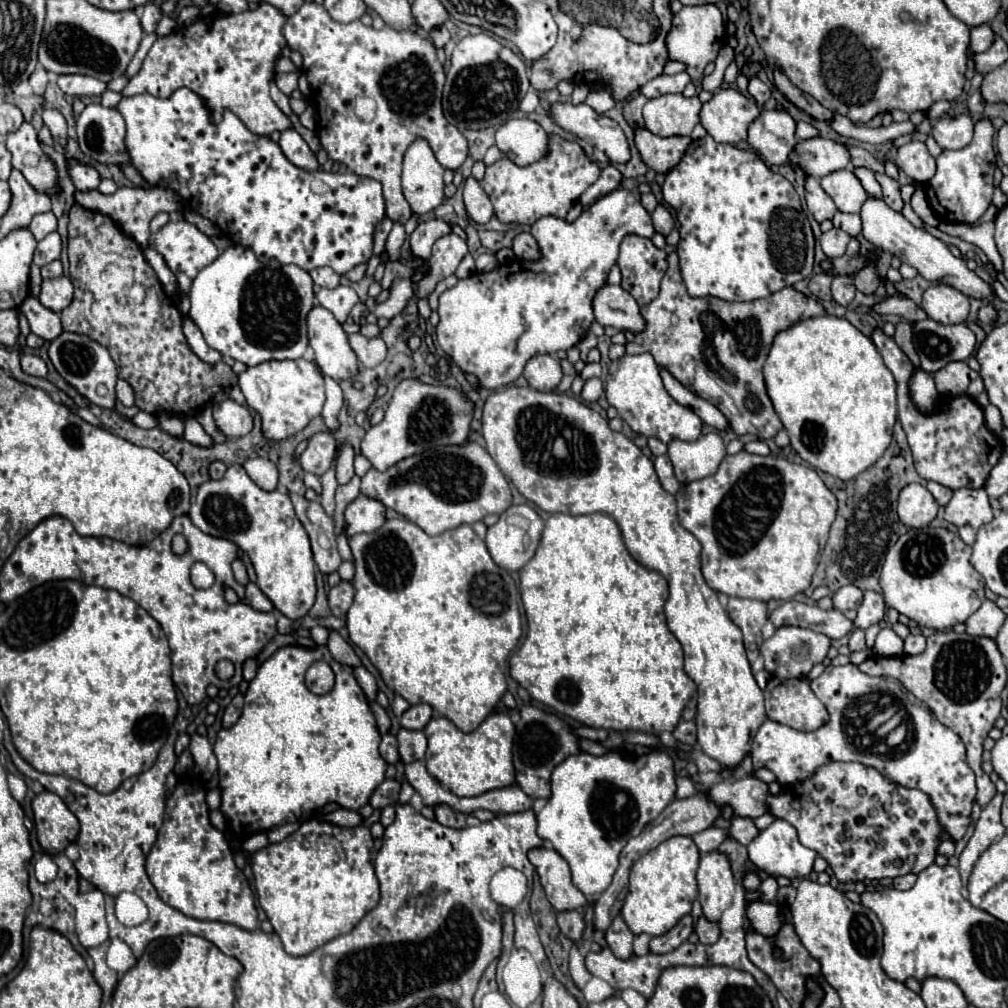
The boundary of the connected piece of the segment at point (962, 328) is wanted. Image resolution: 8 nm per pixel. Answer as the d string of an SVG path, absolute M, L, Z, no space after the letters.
M928 318L928 320L914 324L914 348L920 358L920 368L928 374L934 374L950 362L966 362L972 356L972 352L976 350L976 336L964 322L954 324L954 326L944 326L940 322Z

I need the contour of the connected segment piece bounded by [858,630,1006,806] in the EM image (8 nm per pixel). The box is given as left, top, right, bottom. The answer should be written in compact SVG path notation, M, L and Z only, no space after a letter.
M954 630L934 632L928 636L928 646L918 656L870 656L858 666L870 676L890 676L904 684L918 700L922 700L934 716L948 728L952 728L966 744L966 758L976 774L976 802L986 806L997 793L990 776L982 770L984 738L994 728L1002 710L1002 690L1006 686L1006 666L1002 654L992 638L980 638L970 634L956 634Z

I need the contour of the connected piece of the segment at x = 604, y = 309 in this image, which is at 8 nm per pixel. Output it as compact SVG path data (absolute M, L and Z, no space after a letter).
M606 284L598 290L594 298L594 318L602 326L612 326L616 330L628 330L640 334L646 326L646 320L640 314L640 306L630 292L622 286Z

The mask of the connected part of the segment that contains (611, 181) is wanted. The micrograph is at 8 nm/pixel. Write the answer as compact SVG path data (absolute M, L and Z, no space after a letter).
M606 166L600 174L600 178L578 198L578 204L582 204L584 208L590 206L594 200L598 200L600 196L616 190L620 186L620 180L622 180L622 174L614 168L614 166Z

